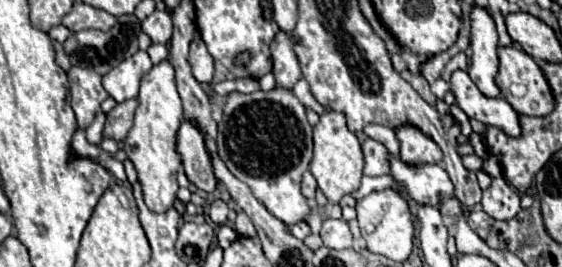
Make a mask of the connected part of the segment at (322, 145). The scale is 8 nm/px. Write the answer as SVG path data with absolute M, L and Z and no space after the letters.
M326 111L324 115L320 115L318 125L314 125L314 157L310 163L310 171L330 203L340 203L344 195L360 187L362 167L364 167L364 155L360 149L360 141L346 127L344 113Z

